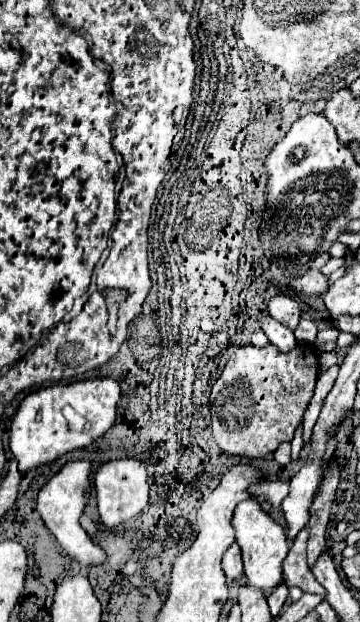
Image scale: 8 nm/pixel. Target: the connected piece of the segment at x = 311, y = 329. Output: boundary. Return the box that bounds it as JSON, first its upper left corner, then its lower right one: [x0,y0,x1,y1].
[295,320,318,344]

